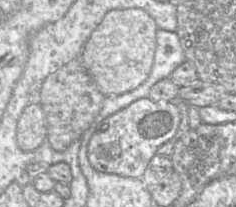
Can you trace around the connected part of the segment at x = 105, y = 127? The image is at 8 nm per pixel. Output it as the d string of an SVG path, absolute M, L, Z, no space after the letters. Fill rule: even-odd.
M137 99L97 124L87 146L89 163L103 173L141 178L158 147L175 135L179 123L179 109L171 101Z

